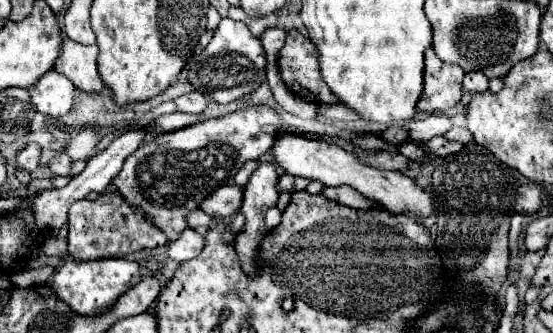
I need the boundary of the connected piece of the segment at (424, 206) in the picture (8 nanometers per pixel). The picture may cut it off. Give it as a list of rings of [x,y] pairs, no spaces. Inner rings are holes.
[[[280,130],[280,136],[276,138],[276,144],[274,144],[274,162],[282,166],[288,174],[304,176],[308,180],[318,180],[324,186],[342,186],[342,184],[352,186],[364,198],[380,204],[380,208],[392,214],[406,214],[414,220],[424,220],[434,212],[432,196],[428,194],[426,188],[418,186],[412,178],[404,176],[402,172],[388,172],[388,170],[364,166],[350,152],[328,142],[316,142],[316,140],[308,140],[304,136],[296,136],[286,130]]]

